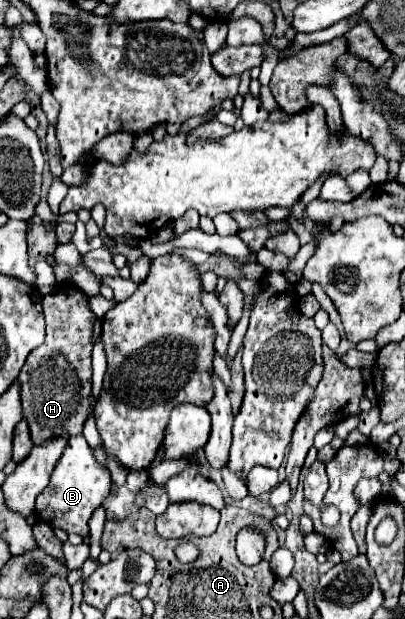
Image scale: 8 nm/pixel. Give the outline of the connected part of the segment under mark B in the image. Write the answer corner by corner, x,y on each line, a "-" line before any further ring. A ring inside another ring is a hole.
83,435
69,439
69,449
63,453
55,471
51,475
51,483
41,491
35,501
37,515
53,527
61,527
67,533
77,533
81,537
89,535
87,521
91,513
107,499
111,485
111,475
107,469
99,467
93,457
93,449
87,445

